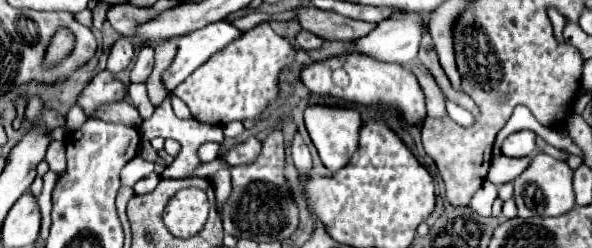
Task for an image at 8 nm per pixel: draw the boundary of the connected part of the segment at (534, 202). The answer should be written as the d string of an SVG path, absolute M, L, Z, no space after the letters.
M538 154L532 158L530 166L514 180L514 200L520 218L530 216L560 216L574 208L572 190L572 170L566 162L556 160L548 154Z

